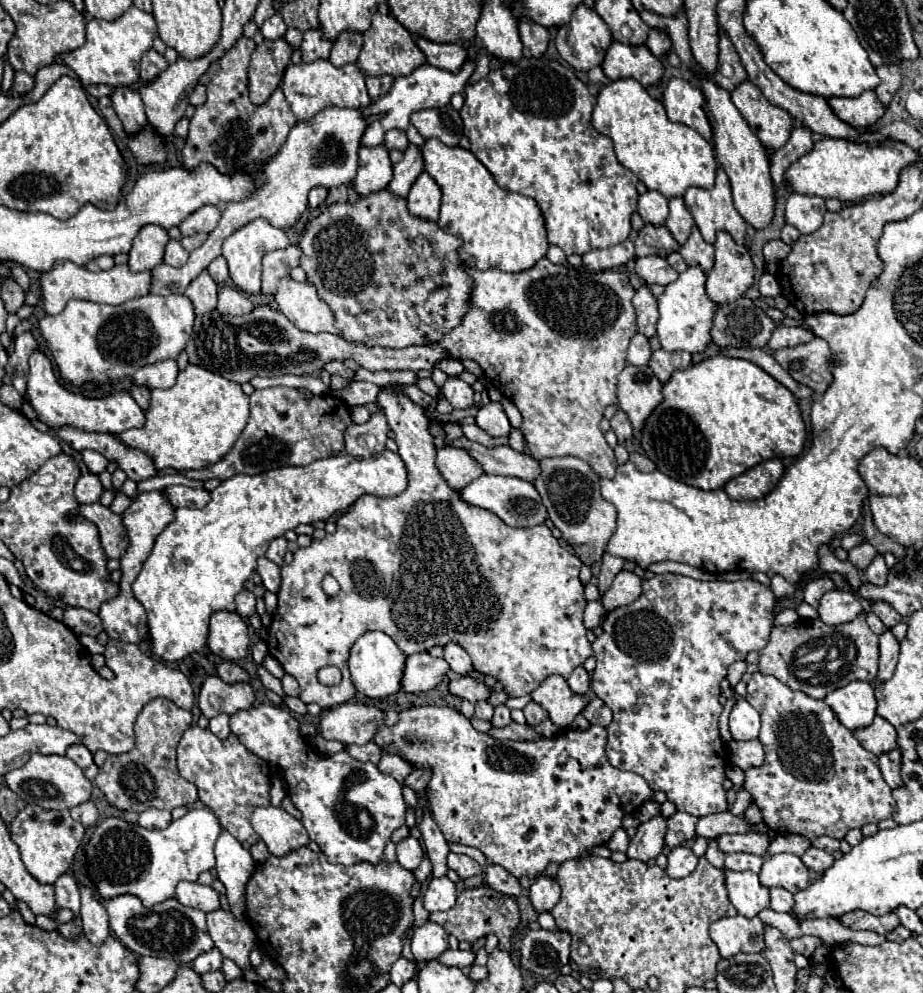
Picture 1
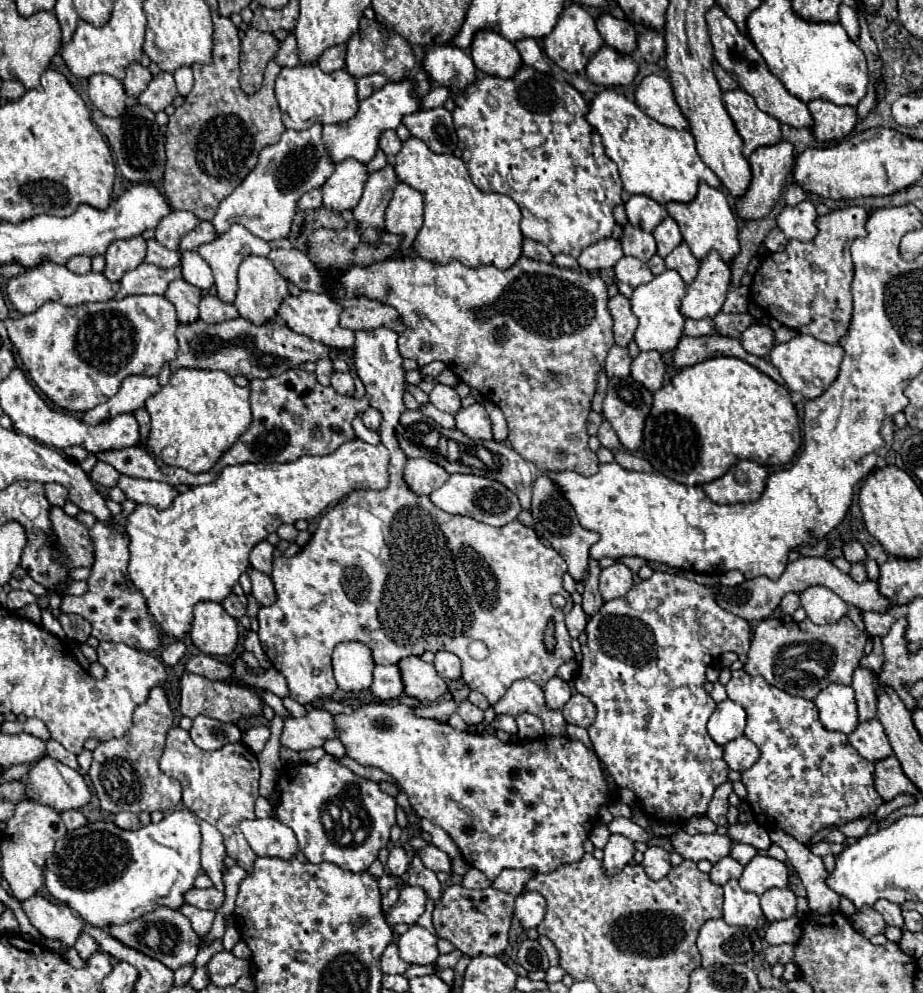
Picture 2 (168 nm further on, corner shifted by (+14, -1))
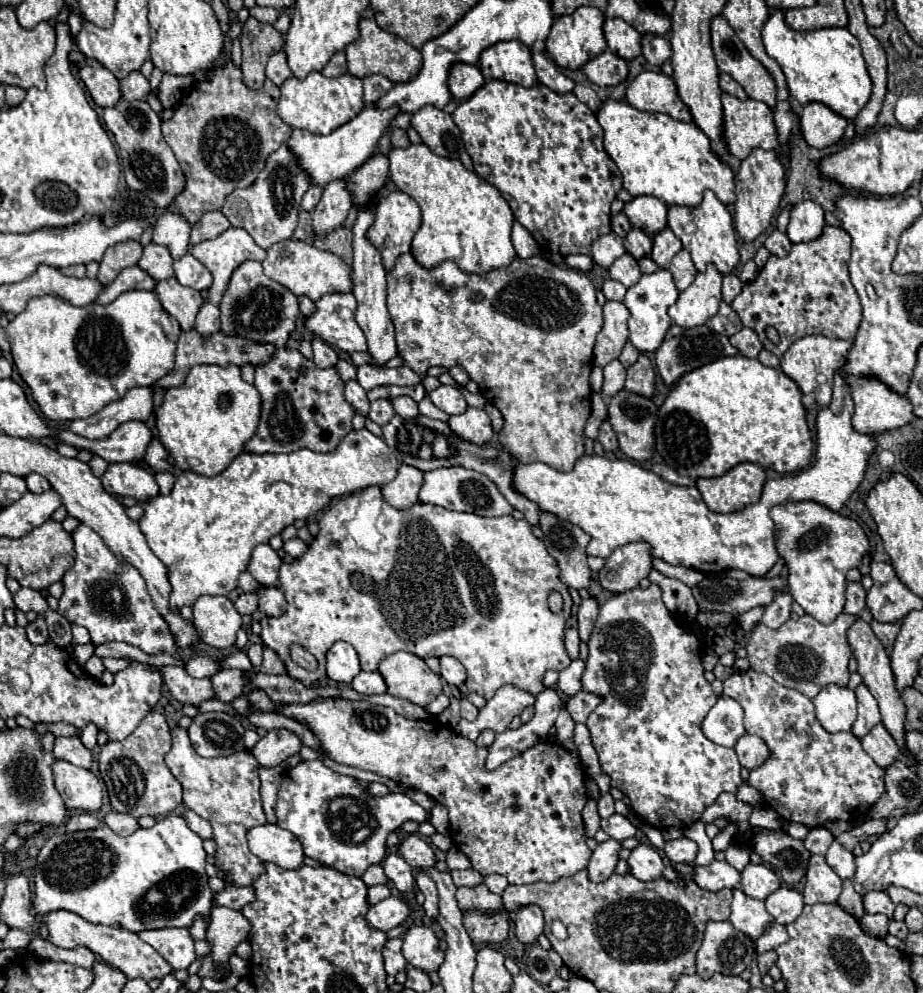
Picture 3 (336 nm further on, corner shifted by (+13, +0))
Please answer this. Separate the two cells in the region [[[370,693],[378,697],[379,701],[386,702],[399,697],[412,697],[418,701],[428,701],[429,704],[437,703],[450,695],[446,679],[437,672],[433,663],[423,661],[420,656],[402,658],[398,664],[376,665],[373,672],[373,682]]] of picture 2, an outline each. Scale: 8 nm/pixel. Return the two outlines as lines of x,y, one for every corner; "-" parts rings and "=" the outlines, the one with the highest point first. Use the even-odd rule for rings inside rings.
408,656
398,663
407,697
437,703
450,695
446,679
437,672
433,663
423,661
420,656
=
398,664
376,665
369,692
378,697
381,702
404,697
405,686
402,682

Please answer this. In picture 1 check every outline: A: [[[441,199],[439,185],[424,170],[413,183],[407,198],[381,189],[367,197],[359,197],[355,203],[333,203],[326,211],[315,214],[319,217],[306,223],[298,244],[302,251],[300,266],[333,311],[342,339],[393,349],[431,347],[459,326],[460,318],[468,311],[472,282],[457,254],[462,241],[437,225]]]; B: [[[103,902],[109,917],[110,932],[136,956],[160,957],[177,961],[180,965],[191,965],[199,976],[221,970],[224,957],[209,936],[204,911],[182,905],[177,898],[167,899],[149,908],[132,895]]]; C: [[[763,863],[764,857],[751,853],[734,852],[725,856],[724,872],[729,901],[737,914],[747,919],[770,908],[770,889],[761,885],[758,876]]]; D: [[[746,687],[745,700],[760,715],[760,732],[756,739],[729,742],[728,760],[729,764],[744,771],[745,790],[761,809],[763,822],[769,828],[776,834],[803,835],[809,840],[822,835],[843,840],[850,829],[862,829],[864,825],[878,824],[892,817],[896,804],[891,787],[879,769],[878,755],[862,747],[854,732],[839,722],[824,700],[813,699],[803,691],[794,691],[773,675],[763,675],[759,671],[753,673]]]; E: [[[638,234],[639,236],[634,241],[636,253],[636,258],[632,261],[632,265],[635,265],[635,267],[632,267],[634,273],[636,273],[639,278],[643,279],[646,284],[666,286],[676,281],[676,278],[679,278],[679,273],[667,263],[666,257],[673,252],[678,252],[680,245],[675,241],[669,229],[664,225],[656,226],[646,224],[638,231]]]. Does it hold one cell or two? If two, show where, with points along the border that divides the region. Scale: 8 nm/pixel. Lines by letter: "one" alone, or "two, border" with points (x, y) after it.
A: two, border (406, 198), (406, 208), (412, 214), (435, 222)
B: two, border (213, 945), (209, 950), (199, 954), (191, 964)
C: two, border (724, 868), (726, 867), (730, 870), (752, 870), (757, 874)
D: two, border (758, 738), (757, 740), (763, 749), (763, 761), (758, 766), (747, 768), (744, 771)
E: two, border (636, 257), (646, 254), (658, 254), (665, 258)

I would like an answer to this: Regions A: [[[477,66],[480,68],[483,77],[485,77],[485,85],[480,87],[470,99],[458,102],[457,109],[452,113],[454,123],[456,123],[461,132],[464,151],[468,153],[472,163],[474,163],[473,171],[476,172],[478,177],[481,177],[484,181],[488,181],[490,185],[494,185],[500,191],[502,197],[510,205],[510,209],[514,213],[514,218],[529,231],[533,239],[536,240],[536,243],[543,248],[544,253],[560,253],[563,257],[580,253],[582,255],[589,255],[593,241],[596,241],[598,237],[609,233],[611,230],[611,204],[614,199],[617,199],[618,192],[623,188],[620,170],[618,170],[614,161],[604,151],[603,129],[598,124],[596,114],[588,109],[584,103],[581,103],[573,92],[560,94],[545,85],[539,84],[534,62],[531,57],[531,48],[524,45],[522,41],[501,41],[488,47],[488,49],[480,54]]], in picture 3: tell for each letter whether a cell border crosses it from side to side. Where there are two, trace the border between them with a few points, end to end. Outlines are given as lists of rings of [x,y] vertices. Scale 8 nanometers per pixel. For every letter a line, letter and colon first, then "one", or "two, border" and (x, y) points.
A: two, border (486, 81), (498, 78), (525, 86), (538, 84)

